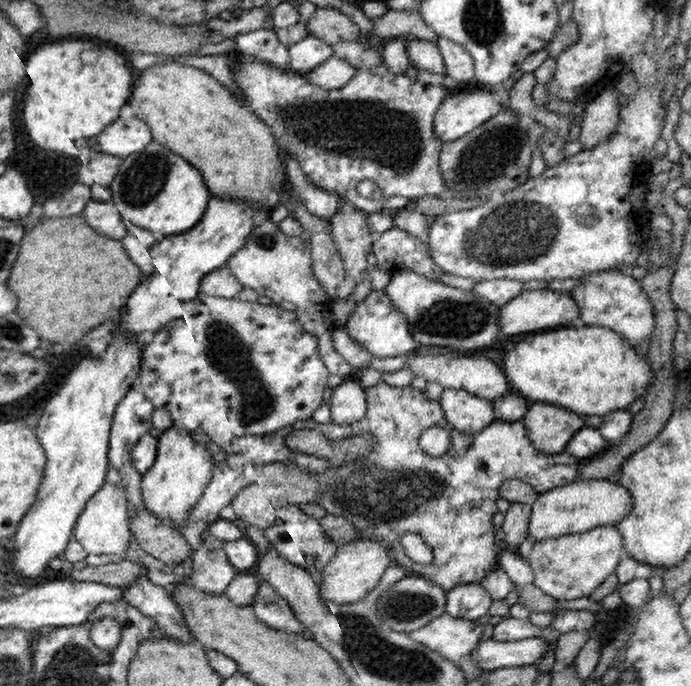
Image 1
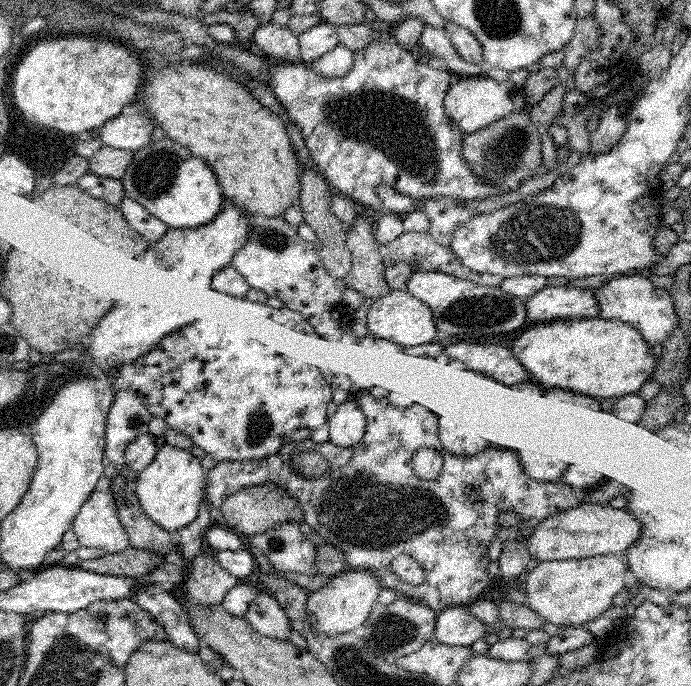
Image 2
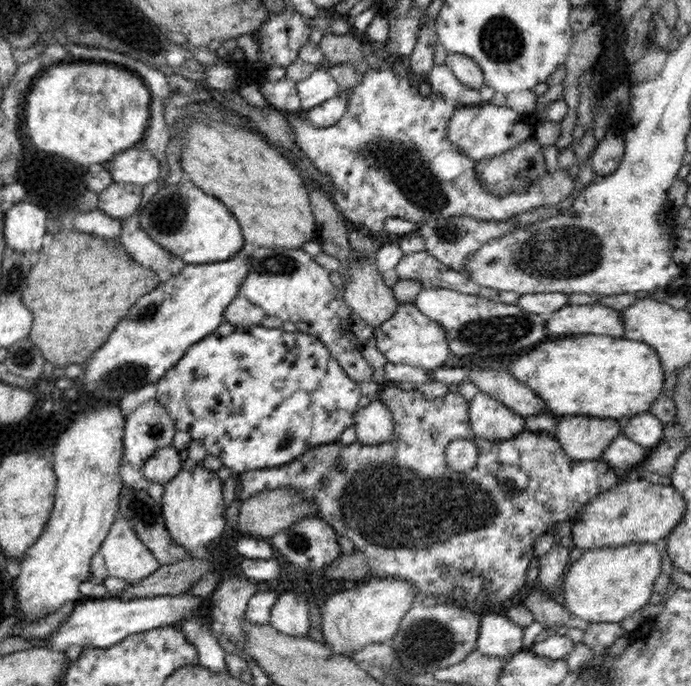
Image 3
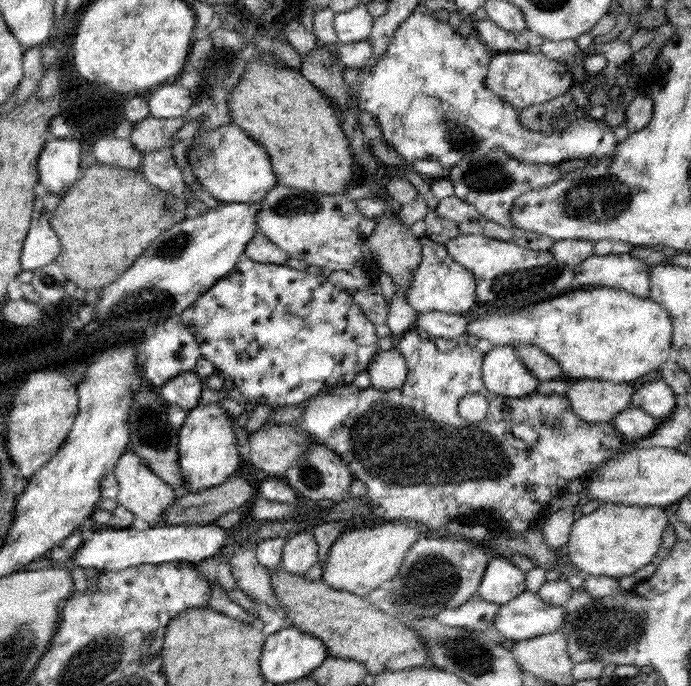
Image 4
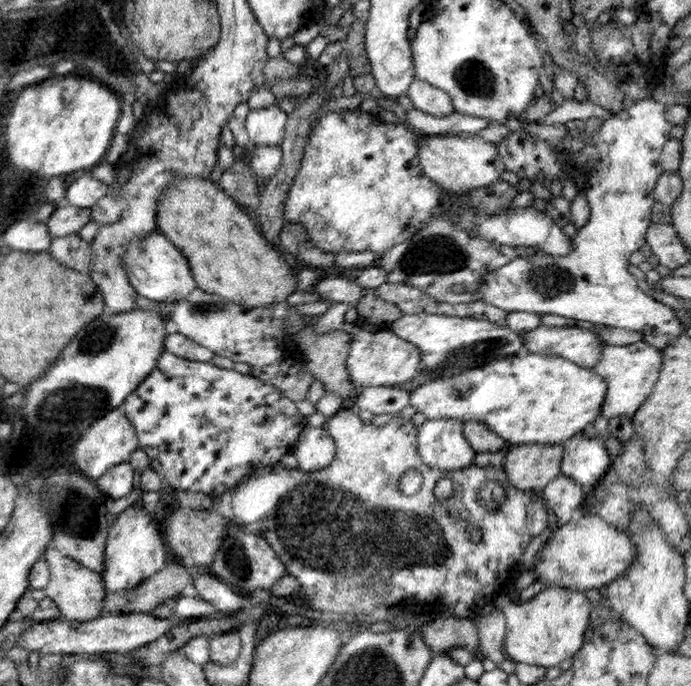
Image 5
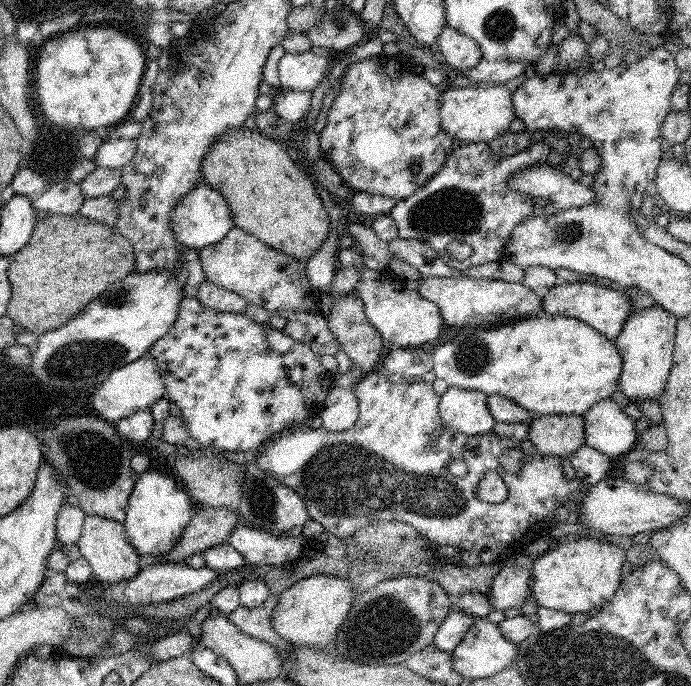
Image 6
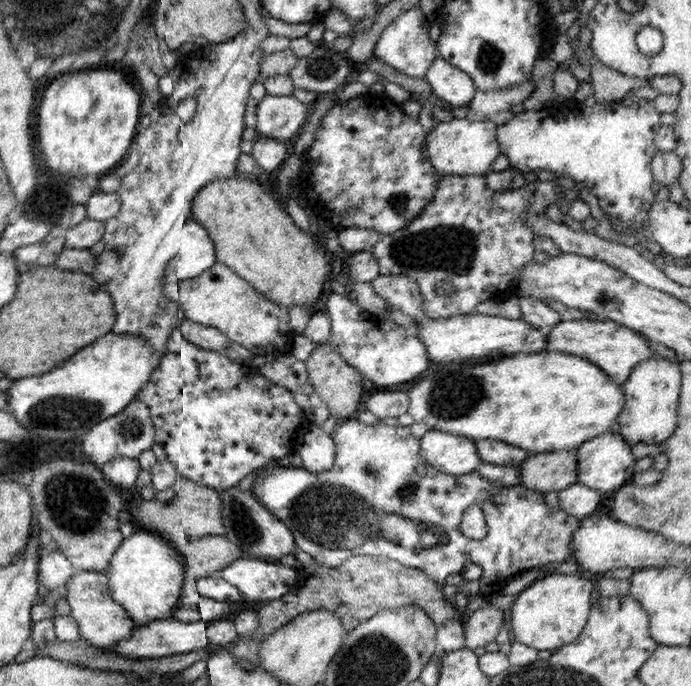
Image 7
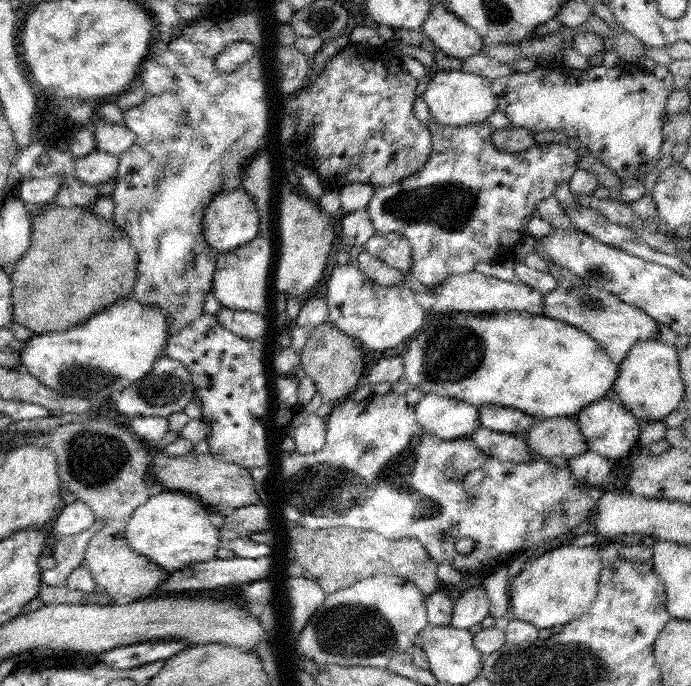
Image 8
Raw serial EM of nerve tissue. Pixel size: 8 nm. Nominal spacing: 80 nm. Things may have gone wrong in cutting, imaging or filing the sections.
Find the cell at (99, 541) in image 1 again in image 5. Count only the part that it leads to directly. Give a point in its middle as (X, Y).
(79, 593)

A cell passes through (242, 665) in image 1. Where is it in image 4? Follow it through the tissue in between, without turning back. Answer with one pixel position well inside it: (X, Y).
(352, 628)

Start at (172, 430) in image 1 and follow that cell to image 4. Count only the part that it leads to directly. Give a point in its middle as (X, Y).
(208, 454)

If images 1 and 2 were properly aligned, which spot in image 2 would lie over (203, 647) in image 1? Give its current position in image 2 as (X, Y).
(201, 649)

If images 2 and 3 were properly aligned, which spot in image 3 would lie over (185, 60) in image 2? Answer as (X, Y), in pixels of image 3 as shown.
(190, 99)

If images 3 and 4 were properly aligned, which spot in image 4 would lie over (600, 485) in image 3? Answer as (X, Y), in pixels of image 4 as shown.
(610, 449)

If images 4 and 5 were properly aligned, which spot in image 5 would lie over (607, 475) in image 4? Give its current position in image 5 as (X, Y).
(539, 555)

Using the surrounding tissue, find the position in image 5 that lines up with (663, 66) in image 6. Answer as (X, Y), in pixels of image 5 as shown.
(646, 123)

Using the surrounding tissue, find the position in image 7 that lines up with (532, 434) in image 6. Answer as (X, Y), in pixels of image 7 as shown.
(520, 472)

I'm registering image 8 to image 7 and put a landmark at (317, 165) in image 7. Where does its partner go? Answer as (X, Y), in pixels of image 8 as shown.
(317, 121)

